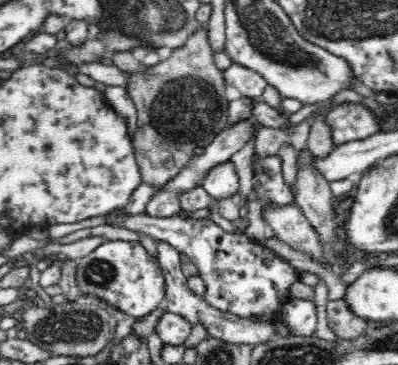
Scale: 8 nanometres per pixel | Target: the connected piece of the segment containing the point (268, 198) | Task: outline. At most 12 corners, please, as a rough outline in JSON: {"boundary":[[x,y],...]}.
{"boundary":[[254,155],[253,198],[262,210],[294,202],[276,155]]}

